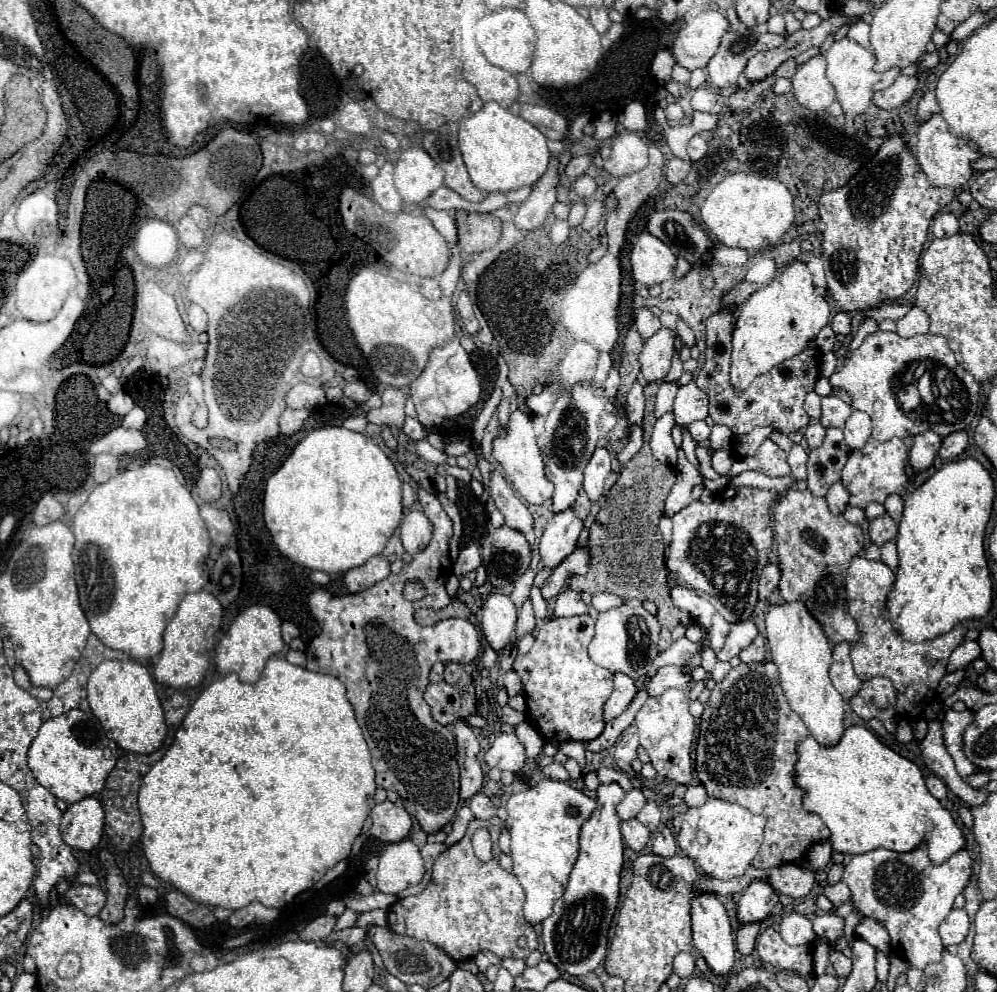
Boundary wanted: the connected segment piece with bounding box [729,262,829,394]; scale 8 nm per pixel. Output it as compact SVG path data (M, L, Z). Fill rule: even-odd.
M803 262L789 264L767 288L753 292L737 310L733 328L733 354L729 382L735 392L743 392L759 374L803 352L809 342L829 322L829 304L815 294L813 278Z

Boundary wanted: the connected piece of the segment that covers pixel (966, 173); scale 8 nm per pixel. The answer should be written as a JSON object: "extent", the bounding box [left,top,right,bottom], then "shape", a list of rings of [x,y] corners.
{"extent":[915,114,981,190],"shape":[[[933,114],[927,122],[923,122],[919,126],[919,142],[917,142],[915,156],[917,156],[917,162],[931,184],[953,188],[953,190],[963,190],[963,186],[973,176],[971,162],[975,162],[981,154],[977,152],[977,146],[971,144],[969,140],[953,136],[941,114]]]}

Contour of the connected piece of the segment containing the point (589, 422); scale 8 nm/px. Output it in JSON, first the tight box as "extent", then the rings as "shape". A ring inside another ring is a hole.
{"extent":[537,386,607,512],"shape":[[[575,386],[567,394],[563,394],[553,410],[547,416],[545,432],[537,438],[543,462],[545,462],[545,474],[553,482],[553,512],[563,512],[577,500],[577,494],[581,490],[583,482],[583,470],[589,464],[593,450],[599,444],[599,418],[607,410],[607,402],[599,398],[591,386]]]}

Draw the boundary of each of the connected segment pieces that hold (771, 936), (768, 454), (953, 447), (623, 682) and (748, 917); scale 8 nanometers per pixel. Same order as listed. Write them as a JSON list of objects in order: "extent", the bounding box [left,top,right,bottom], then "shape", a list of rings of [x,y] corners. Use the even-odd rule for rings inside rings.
[{"extent":[755,928,813,976],"shape":[[[765,928],[757,936],[755,948],[763,962],[769,962],[781,970],[793,970],[801,976],[807,976],[813,972],[811,946],[795,946],[793,948],[773,928]]]},{"extent":[755,440,791,476],"shape":[[[765,440],[757,454],[755,454],[761,472],[765,472],[767,476],[785,476],[791,474],[791,468],[787,464],[787,454],[773,442],[773,440]]]},{"extent":[939,432,967,460],"shape":[[[953,432],[953,434],[949,434],[947,438],[943,438],[943,442],[941,442],[941,448],[939,448],[939,456],[943,458],[943,460],[953,460],[953,458],[957,458],[957,456],[961,456],[963,454],[963,450],[967,448],[967,432]]]},{"extent":[605,674,637,722],"shape":[[[615,674],[615,688],[605,704],[605,722],[613,720],[615,716],[619,716],[623,710],[627,710],[627,706],[631,704],[631,700],[635,698],[637,694],[637,686],[635,686],[635,680],[627,674]]]},{"extent":[737,880,779,924],"shape":[[[753,880],[741,894],[737,916],[743,924],[765,920],[777,902],[779,902],[779,894],[773,890],[769,882]]]}]

